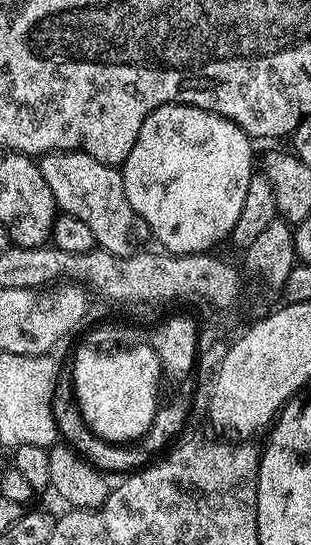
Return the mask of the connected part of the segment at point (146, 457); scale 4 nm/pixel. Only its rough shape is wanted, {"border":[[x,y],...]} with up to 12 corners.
{"border":[[71,379],[50,398],[56,435],[105,474],[139,472],[177,439],[192,388],[157,407],[150,428],[126,443],[98,438],[76,405]]}

